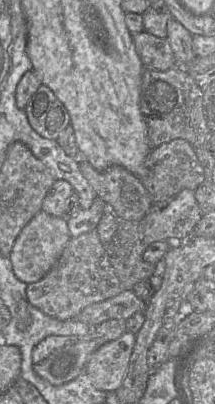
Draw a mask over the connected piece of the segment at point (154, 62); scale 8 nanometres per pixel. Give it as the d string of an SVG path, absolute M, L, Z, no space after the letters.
M143 31L133 34L133 42L144 68L167 71L177 65L166 38L158 38Z

